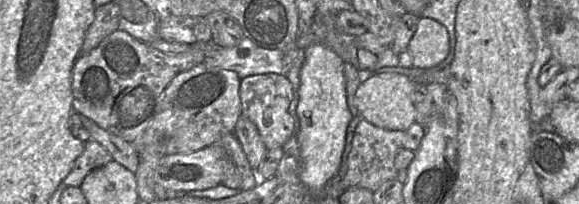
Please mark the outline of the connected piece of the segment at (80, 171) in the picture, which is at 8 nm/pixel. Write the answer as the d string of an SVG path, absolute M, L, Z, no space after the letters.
M90 139L86 142L83 153L75 160L72 170L62 182L67 186L80 187L87 174L112 160L113 157L107 149Z

